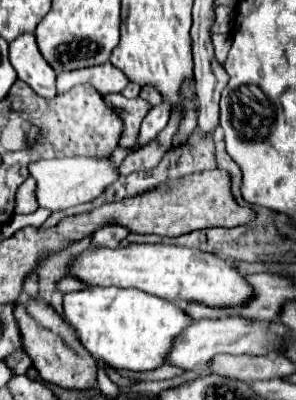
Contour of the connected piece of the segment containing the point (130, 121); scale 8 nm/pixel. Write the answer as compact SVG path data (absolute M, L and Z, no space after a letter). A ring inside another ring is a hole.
M114 93L114 95L106 95L104 97L104 103L108 107L112 107L120 117L122 117L122 135L120 135L120 147L134 147L136 145L136 139L138 139L138 129L140 129L140 123L144 119L144 115L150 111L150 105L136 97L136 99L126 99L122 97L120 93Z

